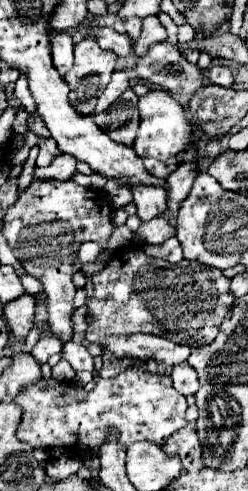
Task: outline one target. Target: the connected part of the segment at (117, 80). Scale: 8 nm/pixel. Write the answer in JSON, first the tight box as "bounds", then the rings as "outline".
{"bounds":[95,70,129,114],"outline":[[[115,70],[113,72],[113,76],[111,76],[111,82],[107,84],[107,88],[105,88],[105,92],[99,96],[99,100],[97,100],[97,108],[95,108],[95,114],[99,114],[99,112],[105,112],[125,90],[129,88],[129,78],[125,76],[125,72],[119,72],[119,70]]]}

